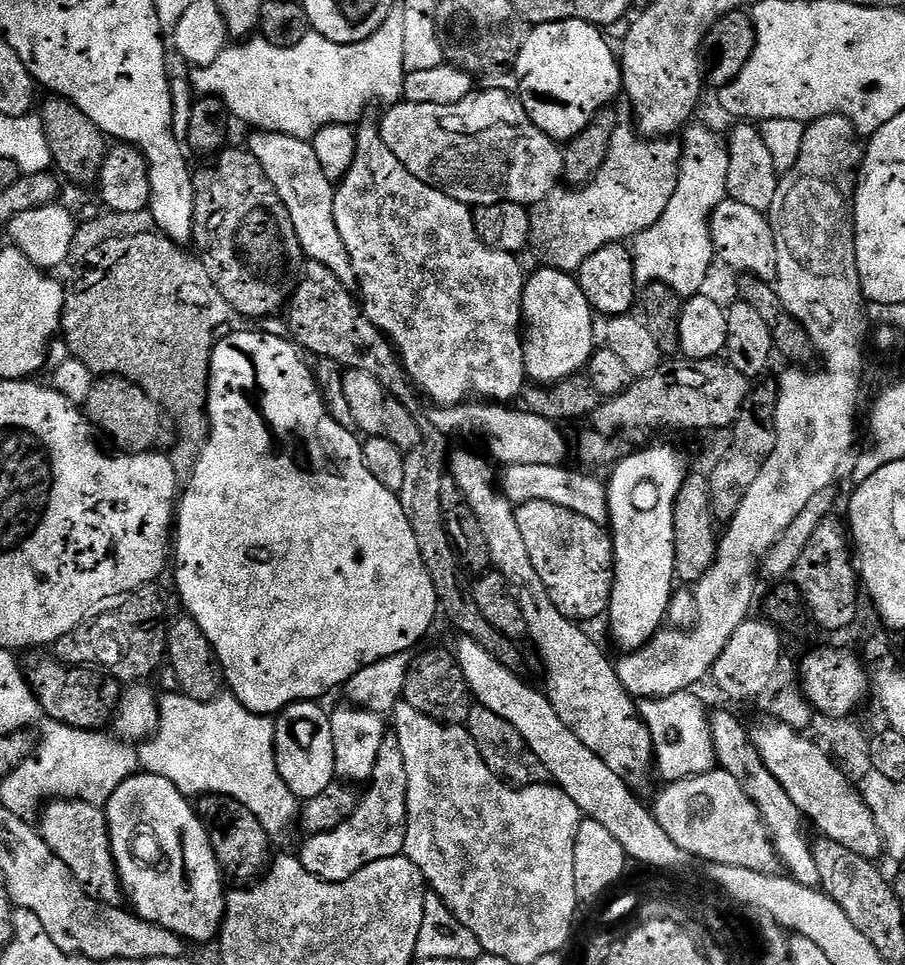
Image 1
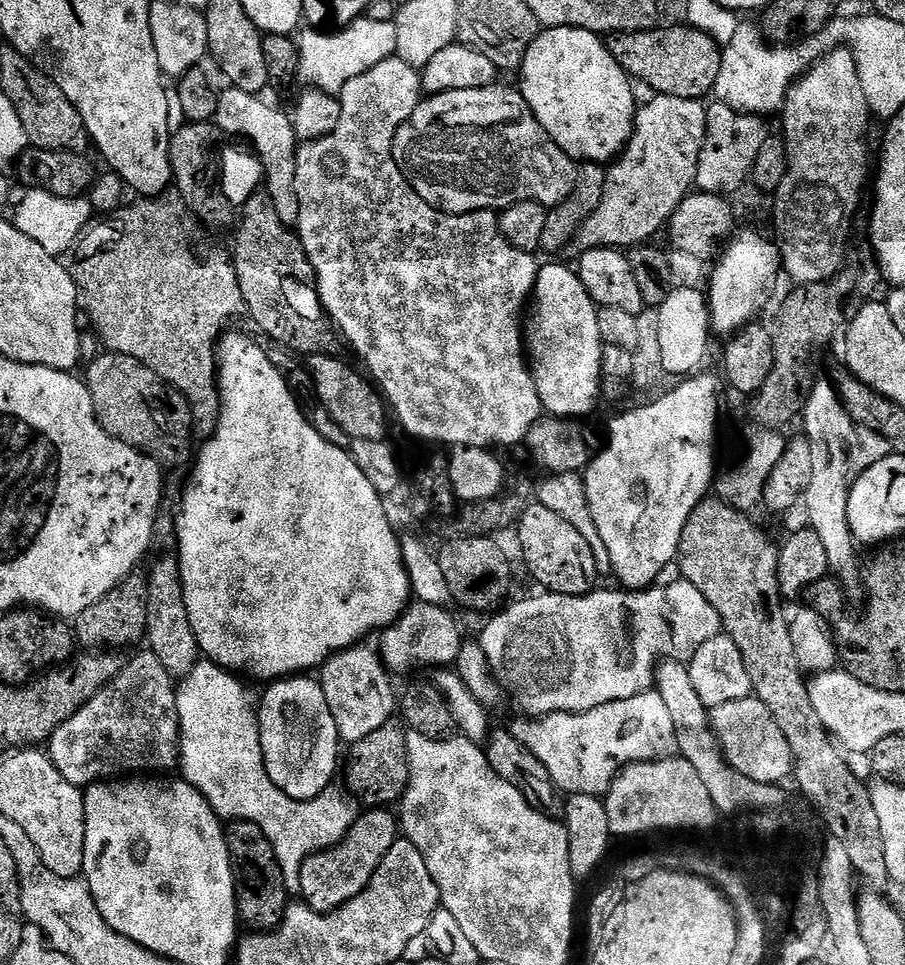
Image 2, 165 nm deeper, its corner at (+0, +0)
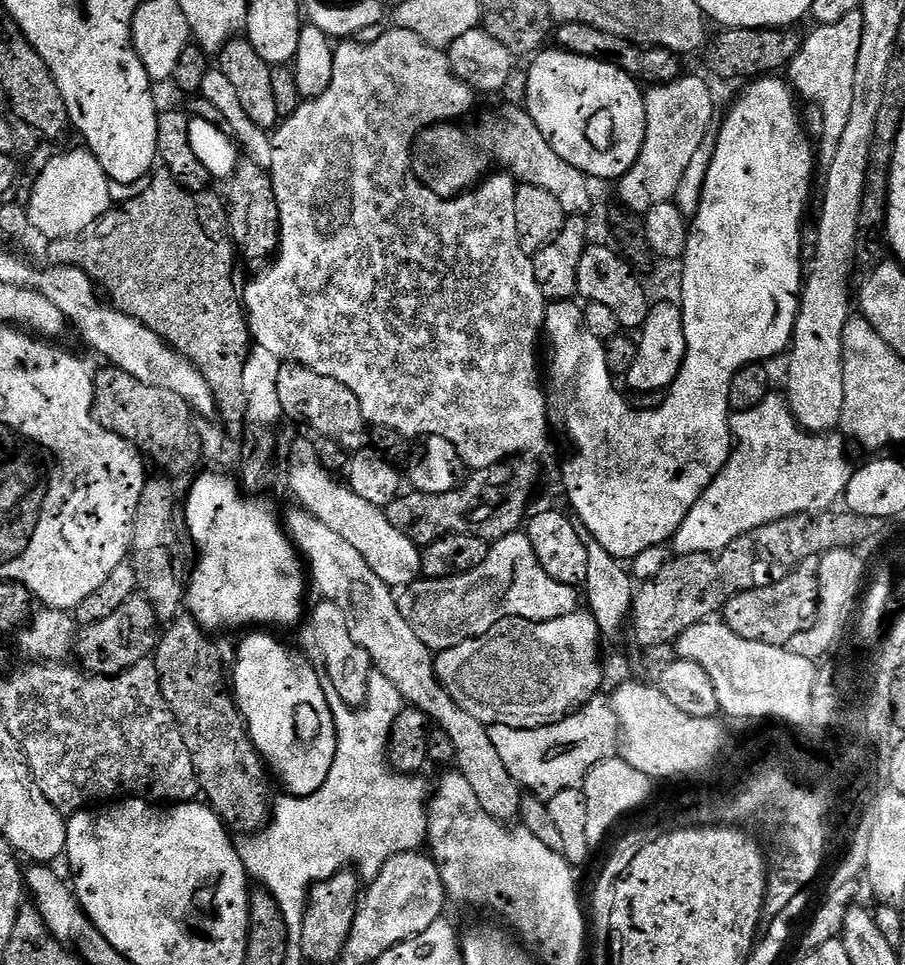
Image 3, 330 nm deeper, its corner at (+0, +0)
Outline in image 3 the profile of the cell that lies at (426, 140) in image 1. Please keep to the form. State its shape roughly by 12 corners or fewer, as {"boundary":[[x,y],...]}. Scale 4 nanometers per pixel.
{"boundary":[[523,107],[412,142],[435,196],[475,188],[492,163],[587,213],[589,177],[542,138]]}

